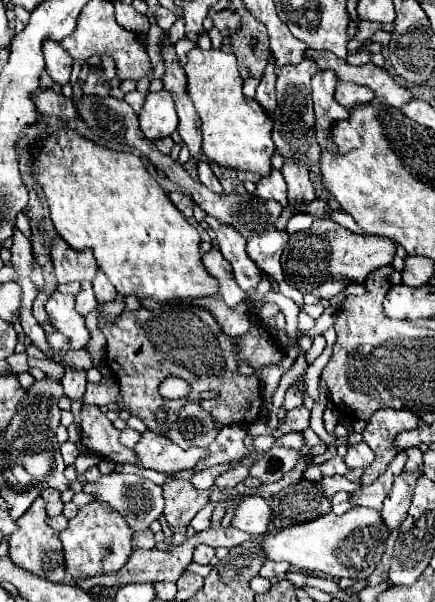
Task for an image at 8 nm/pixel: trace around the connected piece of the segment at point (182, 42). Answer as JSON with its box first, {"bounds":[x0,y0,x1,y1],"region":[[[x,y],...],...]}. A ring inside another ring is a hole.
{"bounds":[175,37,197,66],"region":[[[183,37],[175,44],[176,54],[180,58],[180,64],[184,66],[184,60],[186,60],[186,52],[190,52],[193,48],[196,48],[197,44]]]}

